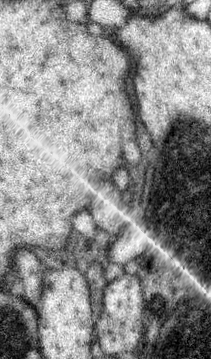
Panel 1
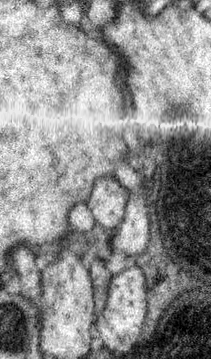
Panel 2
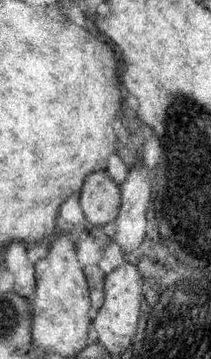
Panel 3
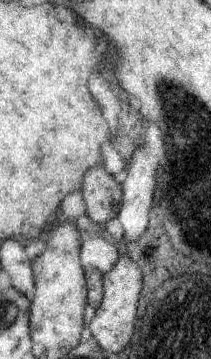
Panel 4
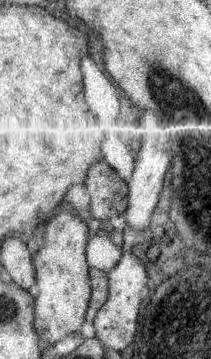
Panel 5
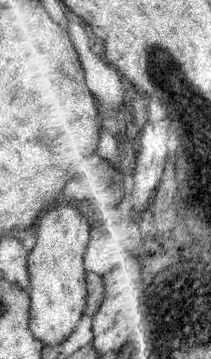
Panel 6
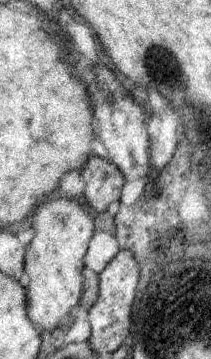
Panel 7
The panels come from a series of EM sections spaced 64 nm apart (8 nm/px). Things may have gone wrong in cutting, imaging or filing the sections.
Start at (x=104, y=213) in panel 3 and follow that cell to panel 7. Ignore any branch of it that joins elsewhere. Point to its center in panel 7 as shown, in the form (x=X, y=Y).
(x=105, y=183)

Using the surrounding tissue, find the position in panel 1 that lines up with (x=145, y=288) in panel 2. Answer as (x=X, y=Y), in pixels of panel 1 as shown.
(x=142, y=291)

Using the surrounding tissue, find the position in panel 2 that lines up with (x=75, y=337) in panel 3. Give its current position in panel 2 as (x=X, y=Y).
(x=76, y=337)

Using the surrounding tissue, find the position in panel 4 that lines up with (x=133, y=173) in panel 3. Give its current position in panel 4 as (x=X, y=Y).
(x=133, y=172)

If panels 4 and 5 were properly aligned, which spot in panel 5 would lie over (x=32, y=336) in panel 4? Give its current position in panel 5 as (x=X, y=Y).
(x=36, y=336)

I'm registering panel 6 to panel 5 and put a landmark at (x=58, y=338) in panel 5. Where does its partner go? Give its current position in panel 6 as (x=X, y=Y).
(x=55, y=346)

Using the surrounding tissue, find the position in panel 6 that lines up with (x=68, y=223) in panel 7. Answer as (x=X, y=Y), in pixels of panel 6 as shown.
(x=69, y=223)

